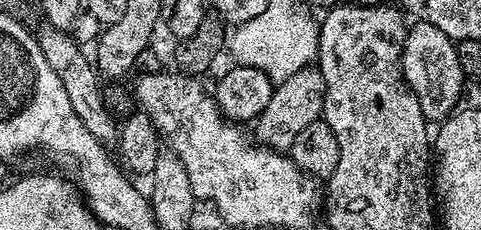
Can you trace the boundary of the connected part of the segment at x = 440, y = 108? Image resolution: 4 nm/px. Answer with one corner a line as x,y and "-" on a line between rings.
429,21
415,22
409,30
406,45
403,48
403,74
410,84
410,90
418,96
422,112
430,121
441,121
459,106
464,76
457,57
455,44

